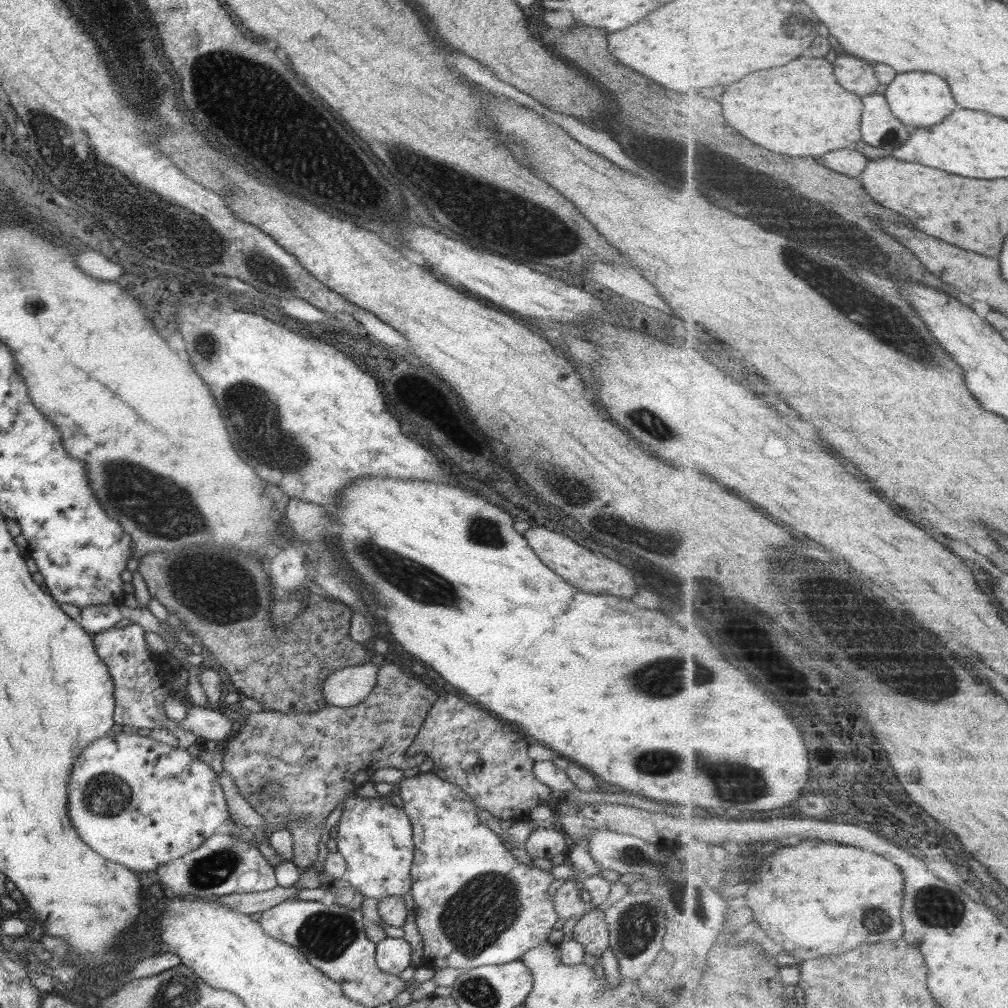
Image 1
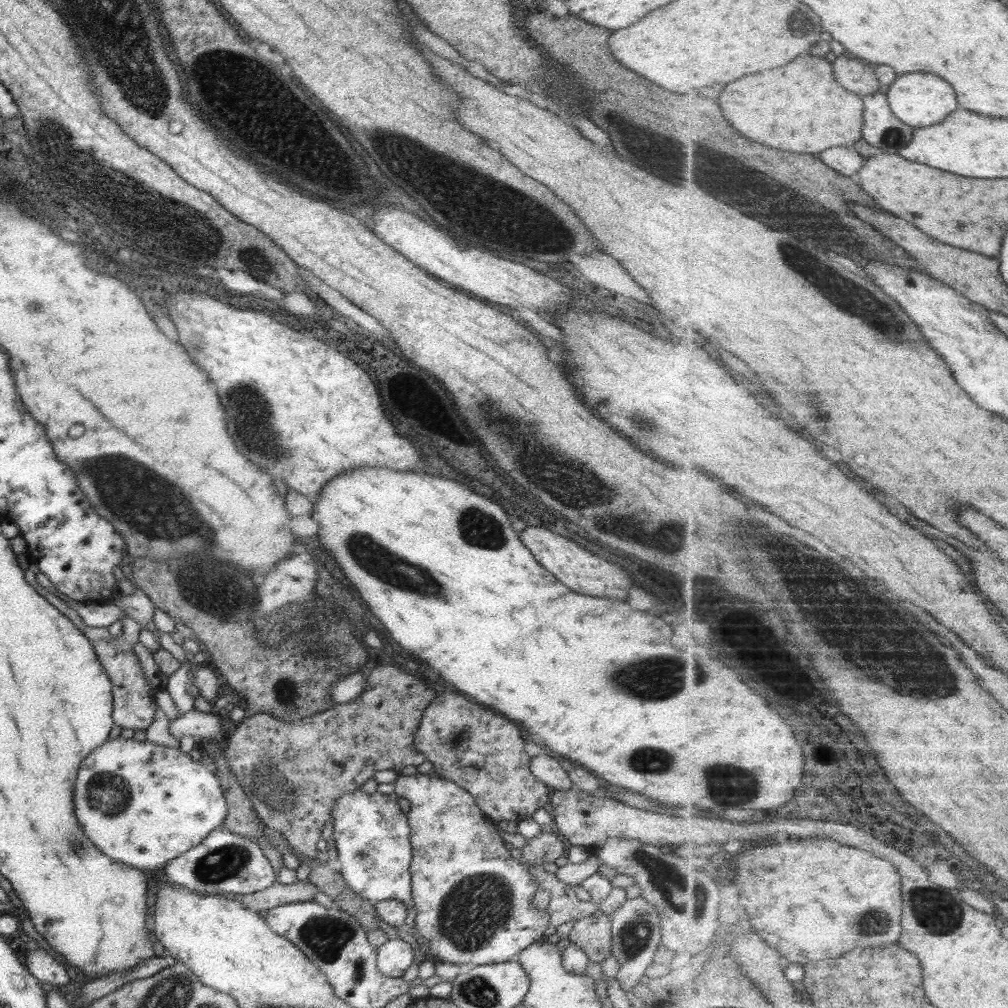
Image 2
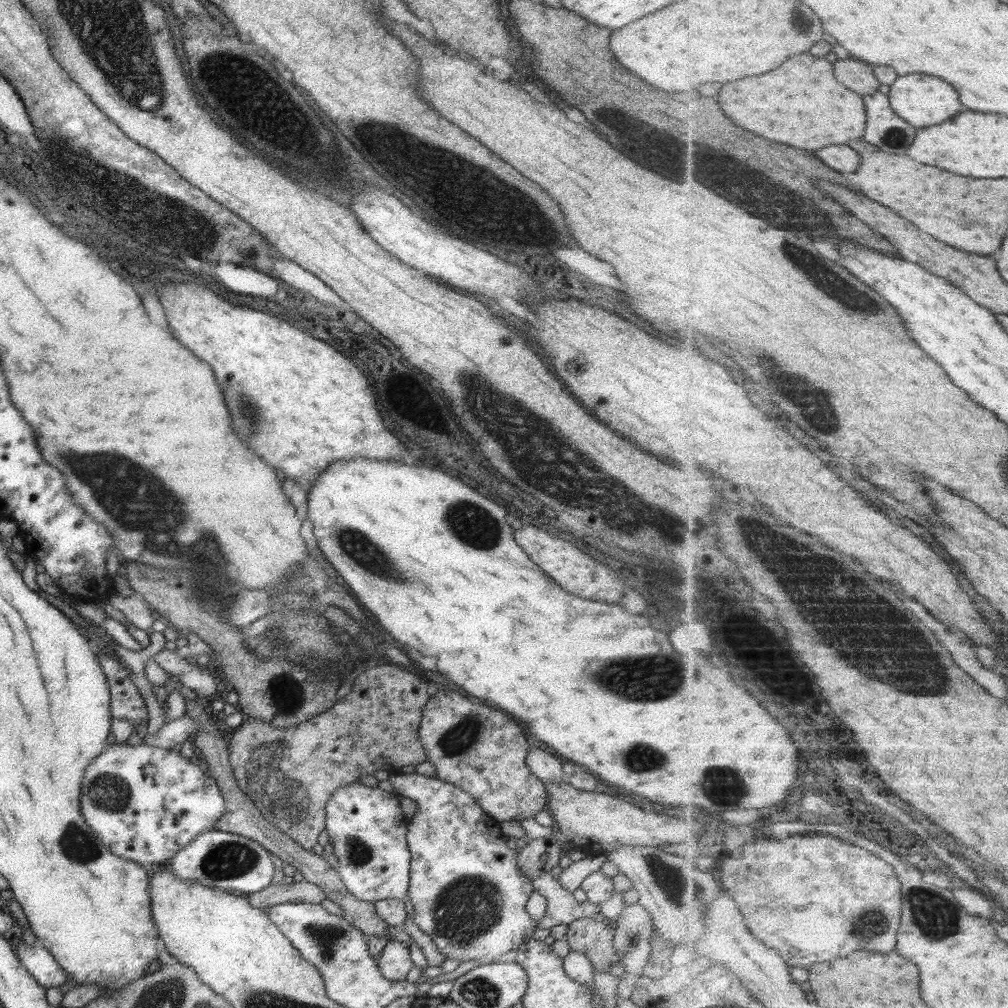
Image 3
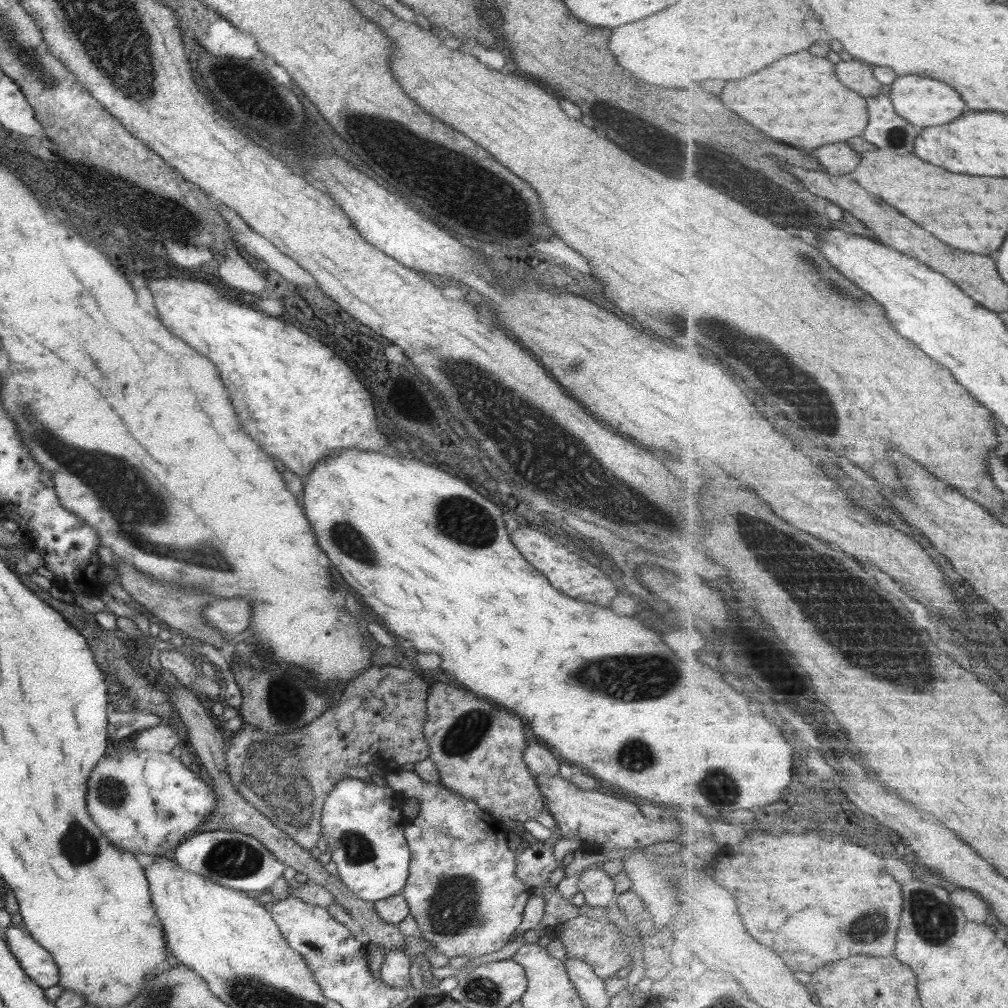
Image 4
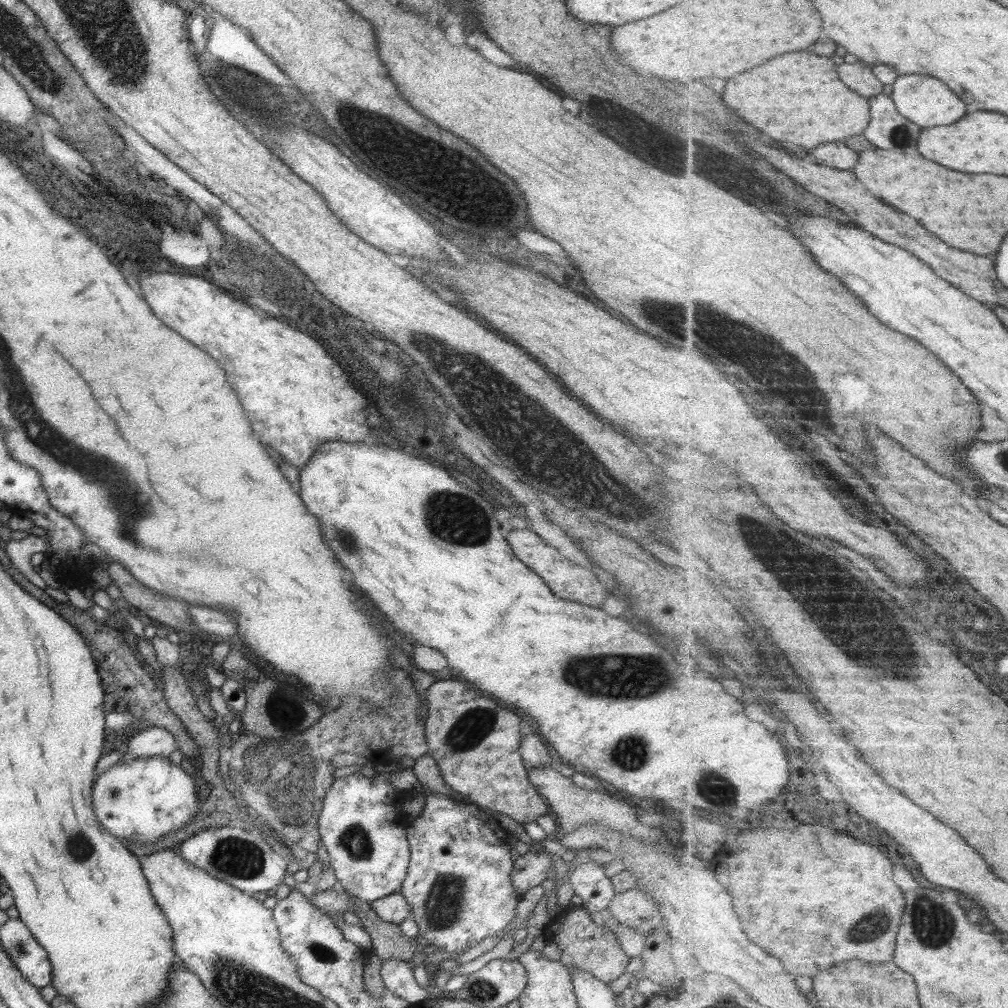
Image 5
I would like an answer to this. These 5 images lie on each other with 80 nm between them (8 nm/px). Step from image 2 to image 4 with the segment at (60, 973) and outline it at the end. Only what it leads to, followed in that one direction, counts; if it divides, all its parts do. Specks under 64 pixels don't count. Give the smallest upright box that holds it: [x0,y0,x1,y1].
[4,923,58,989]

